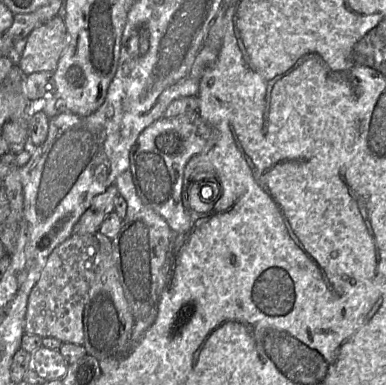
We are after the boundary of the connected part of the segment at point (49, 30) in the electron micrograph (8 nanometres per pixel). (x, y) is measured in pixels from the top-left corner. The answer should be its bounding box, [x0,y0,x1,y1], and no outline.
[17,16,67,76]

